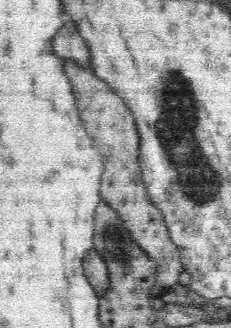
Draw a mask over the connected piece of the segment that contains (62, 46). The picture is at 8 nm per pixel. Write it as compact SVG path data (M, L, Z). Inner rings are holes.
M66 18L65 26L56 32L56 36L52 39L52 46L55 54L61 59L72 59L80 67L90 68L89 48L69 18Z

